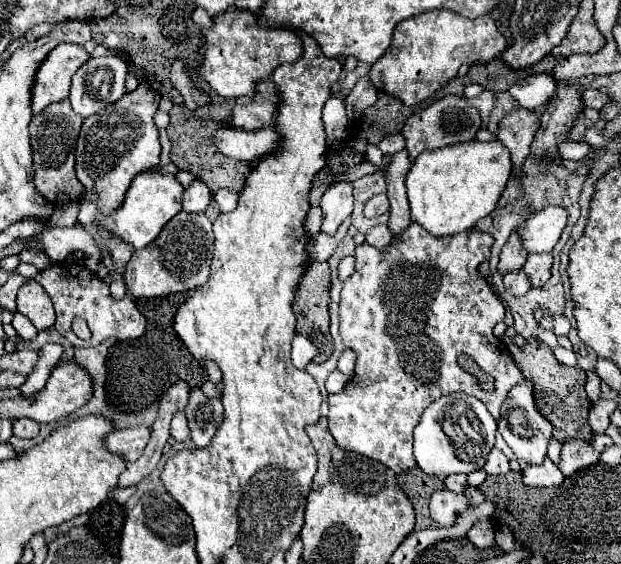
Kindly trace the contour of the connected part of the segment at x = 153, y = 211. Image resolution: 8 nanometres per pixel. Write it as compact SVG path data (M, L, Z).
M140 173L134 177L134 181L126 193L126 199L118 211L114 211L108 217L102 217L102 215L98 215L94 203L82 201L80 211L78 211L78 223L82 223L82 227L88 229L98 219L110 231L120 235L126 243L134 245L134 249L144 249L148 243L152 243L158 237L162 227L182 209L182 189L184 187L180 185L180 181L174 175Z

